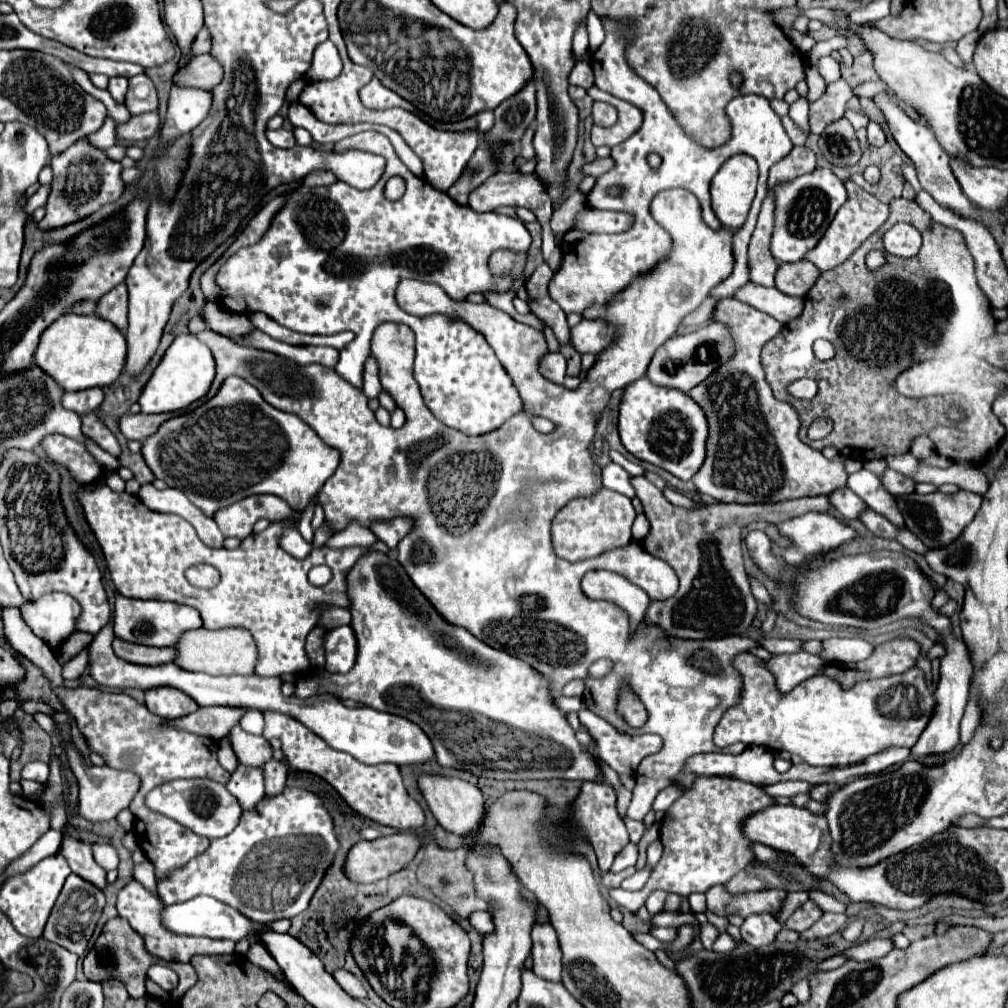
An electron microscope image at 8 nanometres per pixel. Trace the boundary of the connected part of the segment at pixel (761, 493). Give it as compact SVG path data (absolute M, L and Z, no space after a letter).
M732 298L718 302L714 320L728 324L736 342L736 356L720 366L706 382L688 392L704 408L710 424L706 462L692 478L698 492L708 494L718 502L754 504L830 494L844 488L848 480L844 468L846 458L836 456L828 460L820 450L804 444L798 436L800 416L796 408L776 400L766 382L760 350L768 340L780 334L782 324Z

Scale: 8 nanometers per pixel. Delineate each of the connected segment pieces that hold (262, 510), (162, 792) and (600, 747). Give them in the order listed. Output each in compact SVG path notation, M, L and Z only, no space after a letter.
M248 496L242 502L236 502L214 516L224 536L236 536L240 540L250 536L254 524L260 518L268 522L300 522L300 514L296 510L290 510L290 506L278 496Z
M190 778L190 780L172 780L162 786L156 786L146 796L146 806L174 818L182 826L190 828L192 832L206 836L206 838L222 838L230 834L240 820L242 808L238 800L226 790L224 784L214 782L210 778Z
M580 710L578 720L590 734L598 756L618 774L634 774L644 756L654 754L662 748L662 738L658 734L642 734L630 738L614 730L606 720L598 718L590 710Z

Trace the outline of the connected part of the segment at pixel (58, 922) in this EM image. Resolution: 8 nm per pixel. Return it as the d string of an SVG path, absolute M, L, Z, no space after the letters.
M70 874L66 878L66 884L64 884L64 888L62 888L54 908L52 908L52 912L50 912L50 918L48 918L46 926L44 926L42 938L50 940L50 942L56 942L62 948L82 956L86 946L88 946L88 940L90 940L90 936L92 936L94 928L96 928L96 922L98 922L98 918L102 914L104 902L106 900L104 900L104 892L102 890L98 890L90 882L82 880L80 876Z

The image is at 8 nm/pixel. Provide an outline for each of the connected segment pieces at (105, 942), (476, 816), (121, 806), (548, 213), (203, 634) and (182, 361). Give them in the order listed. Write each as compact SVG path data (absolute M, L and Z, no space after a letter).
M112 918L106 922L106 926L104 926L102 934L98 936L94 948L86 954L82 968L84 968L84 974L88 980L104 982L104 980L114 978L114 980L124 982L124 986L132 998L142 998L142 996L146 996L146 986L144 986L146 970L154 962L160 962L160 960L146 952L142 938L130 928L128 920Z
M420 774L418 786L422 790L422 796L438 820L440 826L454 834L470 834L478 828L482 816L484 816L484 796L478 786L462 780L462 778L450 778L450 776L438 776L438 774Z
M70 744L66 748L70 768L78 780L80 788L80 814L88 820L112 820L120 810L126 810L140 788L138 774L130 770L114 770L112 766L86 766L80 752Z
M498 170L496 174L492 174L482 186L478 186L476 190L470 192L468 196L468 204L472 210L476 212L490 212L498 206L524 206L524 208L530 208L540 226L542 226L542 238L544 238L544 244L542 244L542 256L544 260L548 262L548 266L552 270L558 270L560 264L562 264L562 252L560 248L556 248L554 244L554 232L550 228L550 218L552 218L552 204L550 204L550 198L548 198L548 192L546 192L546 186L534 176L534 174L520 174L518 170L512 170L512 172L504 172L504 170Z
M198 628L186 632L180 642L176 644L178 656L176 664L190 672L206 672L212 676L220 674L254 674L254 666L258 660L258 650L252 634L244 628L222 628L222 630L208 630Z
M182 334L166 350L162 362L158 364L150 382L146 384L138 404L142 406L142 412L146 412L146 414L182 410L182 408L190 406L192 402L206 396L206 392L212 386L214 374L216 374L216 364L214 364L214 356L212 356L210 348L206 344L202 344L194 334Z

